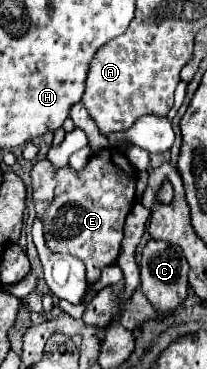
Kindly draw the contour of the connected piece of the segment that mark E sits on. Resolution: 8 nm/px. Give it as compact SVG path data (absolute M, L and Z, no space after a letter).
M104 149L90 157L90 163L74 171L56 169L50 161L36 161L32 167L32 189L36 213L44 223L46 247L50 251L70 253L86 261L88 281L96 283L104 267L116 263L124 237L124 221L134 205L136 169L122 151Z

